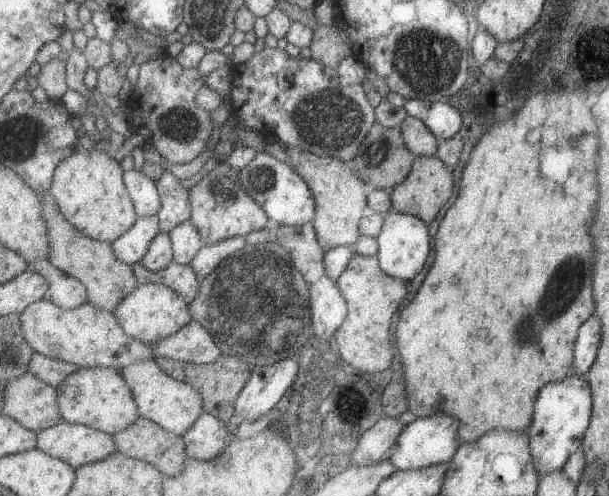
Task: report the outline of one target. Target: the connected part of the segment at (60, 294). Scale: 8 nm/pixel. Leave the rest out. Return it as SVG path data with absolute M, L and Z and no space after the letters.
M51 259L38 260L33 270L50 280L50 298L64 309L78 309L91 302L88 286L73 275L61 270Z

